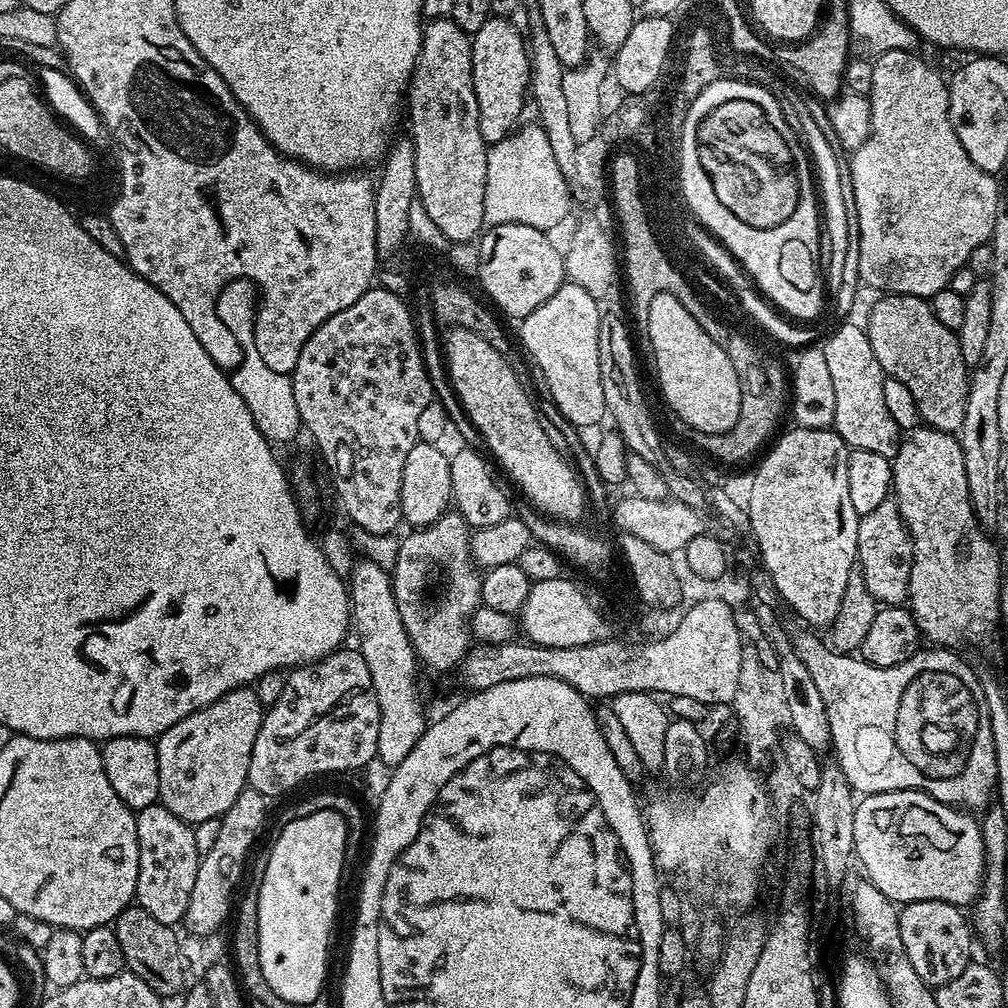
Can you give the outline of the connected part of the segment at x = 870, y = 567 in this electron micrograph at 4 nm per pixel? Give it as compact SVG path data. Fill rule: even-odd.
M895 499L884 500L882 506L877 506L870 510L870 514L860 517L856 547L858 571L862 578L866 578L866 590L870 590L870 594L881 605L900 606L907 601L913 543L914 538L904 525Z

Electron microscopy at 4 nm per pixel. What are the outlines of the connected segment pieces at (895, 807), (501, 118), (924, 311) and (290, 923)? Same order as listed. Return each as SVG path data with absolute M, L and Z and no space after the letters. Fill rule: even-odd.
M894 790L893 792L873 792L865 795L863 799L857 803L856 813L854 814L854 853L855 859L860 860L860 864L864 867L867 883L873 884L878 890L882 890L882 894L886 894L886 898L897 906L903 906L908 903L925 902L931 899L937 902L952 903L959 906L968 906L979 896L984 879L984 862L986 853L983 846L983 834L980 832L980 820L975 815L969 814L964 810L951 808L949 804L938 802L930 794L919 792L918 790Z
M493 16L482 26L482 30L471 33L472 73L474 94L478 98L478 130L485 144L491 146L512 135L517 127L516 119L524 108L524 96L529 95L529 77L532 63L525 33L515 28L512 20Z
M881 295L880 301L870 310L866 331L870 347L874 349L874 358L878 358L878 366L882 366L885 377L902 382L902 386L908 387L910 394L914 394L921 421L930 428L959 433L962 418L966 418L970 366L962 358L957 333L951 332L942 326L942 322L938 322L938 318L934 318L931 303L922 296Z
M320 810L316 814L309 814L304 818L294 818L279 829L280 837L272 844L268 852L268 861L264 864L264 873L260 876L260 889L255 889L258 898L258 946L260 947L260 965L262 978L270 982L270 990L278 994L286 1002L294 1002L298 1006L307 1006L314 1002L325 991L324 975L328 972L328 943L332 940L332 927L336 924L336 899L340 896L340 875L344 872L344 855L348 852L348 827L350 821L343 812L334 810Z

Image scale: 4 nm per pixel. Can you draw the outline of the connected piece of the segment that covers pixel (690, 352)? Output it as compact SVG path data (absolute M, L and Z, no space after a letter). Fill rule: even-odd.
M659 292L652 297L646 313L648 319L648 344L656 355L656 376L660 379L660 392L664 400L676 411L684 424L689 424L696 434L722 434L729 432L738 422L742 406L742 390L734 362L698 326L698 318L669 292Z

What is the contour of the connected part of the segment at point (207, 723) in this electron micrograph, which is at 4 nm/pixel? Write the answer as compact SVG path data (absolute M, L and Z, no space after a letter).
M249 686L230 690L210 702L210 706L192 712L182 718L182 722L174 722L174 726L155 741L159 803L170 810L170 814L193 826L224 816L248 783L250 754L265 711L255 687Z

